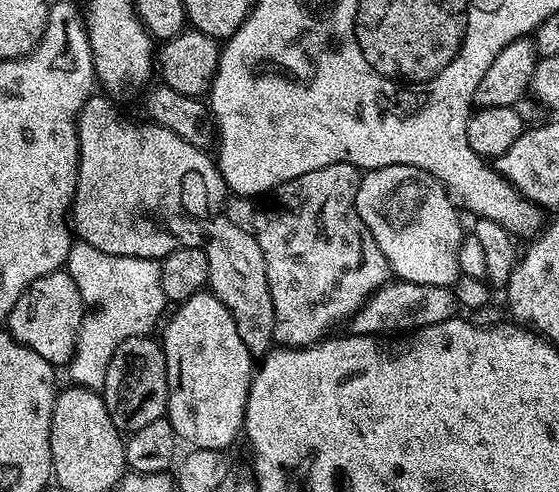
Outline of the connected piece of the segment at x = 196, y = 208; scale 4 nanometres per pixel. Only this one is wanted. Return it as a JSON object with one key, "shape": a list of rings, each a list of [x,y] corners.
{"shape":[[[105,95],[88,97],[77,116],[79,159],[77,160],[77,186],[75,187],[73,207],[71,210],[72,232],[76,234],[80,240],[91,243],[91,247],[95,247],[107,255],[119,255],[120,257],[160,259],[167,256],[171,251],[182,249],[183,247],[202,249],[207,255],[211,270],[211,276],[207,284],[208,288],[224,303],[227,307],[227,311],[231,311],[231,315],[237,324],[239,339],[243,339],[243,347],[247,347],[247,351],[254,359],[264,357],[275,345],[273,340],[273,332],[275,331],[275,307],[271,307],[271,291],[267,283],[267,263],[263,259],[263,251],[259,247],[257,238],[253,236],[252,232],[243,227],[236,226],[235,223],[228,218],[226,213],[227,190],[225,188],[225,181],[221,177],[221,171],[217,168],[216,160],[214,160],[210,154],[208,157],[208,152],[206,152],[205,149],[200,149],[191,143],[187,143],[187,139],[179,139],[179,135],[175,135],[175,131],[167,131],[167,127],[159,127],[152,123],[140,125],[137,121],[128,121],[108,100],[112,101]]]}

